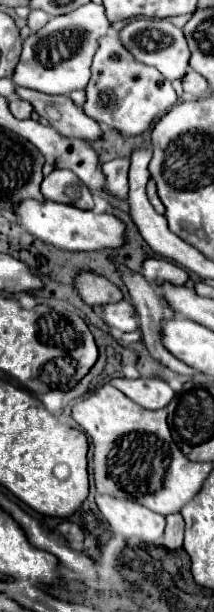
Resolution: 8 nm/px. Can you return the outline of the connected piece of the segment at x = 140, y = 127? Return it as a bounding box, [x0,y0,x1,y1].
[84,31,176,137]

